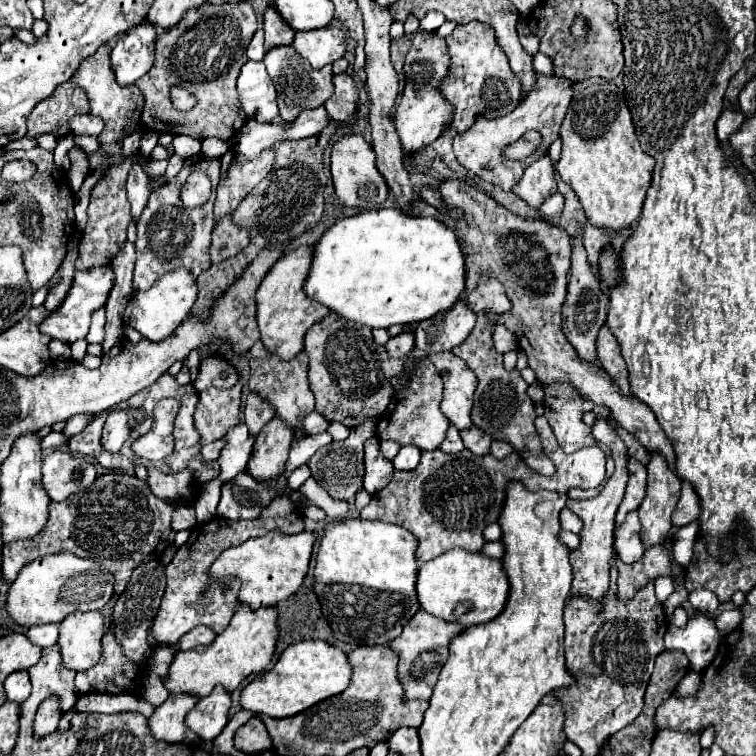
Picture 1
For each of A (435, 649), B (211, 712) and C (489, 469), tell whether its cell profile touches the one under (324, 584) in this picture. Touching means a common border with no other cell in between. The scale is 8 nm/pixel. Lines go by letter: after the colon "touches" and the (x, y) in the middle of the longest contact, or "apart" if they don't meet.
A: touches (404, 627)
B: apart
C: touches (401, 527)

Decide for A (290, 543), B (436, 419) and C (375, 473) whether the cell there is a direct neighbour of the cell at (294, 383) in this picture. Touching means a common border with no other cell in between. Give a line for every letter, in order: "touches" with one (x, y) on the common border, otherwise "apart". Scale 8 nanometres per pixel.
A: apart
B: apart
C: apart

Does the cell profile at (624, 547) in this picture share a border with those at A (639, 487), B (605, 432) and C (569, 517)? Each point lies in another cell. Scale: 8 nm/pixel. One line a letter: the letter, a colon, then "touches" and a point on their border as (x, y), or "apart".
A: touches (626, 515)
B: touches (613, 541)
C: apart

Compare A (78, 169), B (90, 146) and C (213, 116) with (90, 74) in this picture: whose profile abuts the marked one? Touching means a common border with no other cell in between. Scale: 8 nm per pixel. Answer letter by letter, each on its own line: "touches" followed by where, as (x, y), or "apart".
A: touches (88, 162)
B: touches (99, 146)
C: touches (143, 99)

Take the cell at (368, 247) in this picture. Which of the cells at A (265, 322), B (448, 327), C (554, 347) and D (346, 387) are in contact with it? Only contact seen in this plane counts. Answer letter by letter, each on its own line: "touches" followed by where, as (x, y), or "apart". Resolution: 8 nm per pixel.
A: touches (305, 282)
B: touches (438, 315)
C: touches (458, 242)
D: touches (351, 320)

